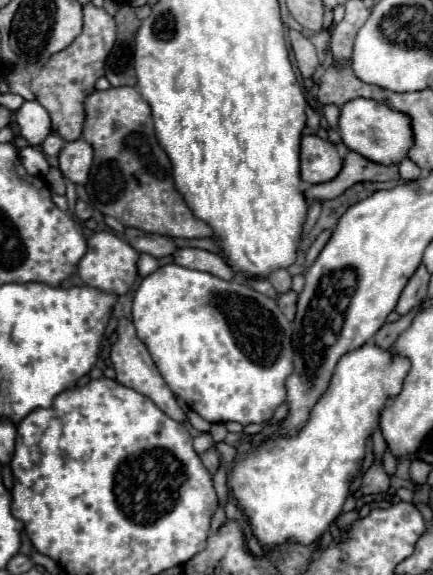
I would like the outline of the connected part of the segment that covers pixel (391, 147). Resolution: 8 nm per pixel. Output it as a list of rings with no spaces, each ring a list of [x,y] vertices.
[[[353,98],[341,106],[339,134],[347,148],[363,154],[365,158],[371,158],[373,162],[399,162],[411,148],[409,118],[397,110],[391,110],[387,104],[369,98]]]

